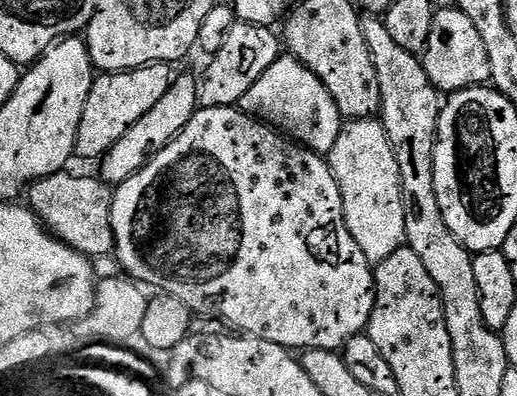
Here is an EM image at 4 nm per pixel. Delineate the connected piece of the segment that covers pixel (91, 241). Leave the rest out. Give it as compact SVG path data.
M61 171L48 178L34 180L27 188L27 206L54 238L68 244L89 259L114 252L111 229L111 201L113 190L101 178L78 177Z

